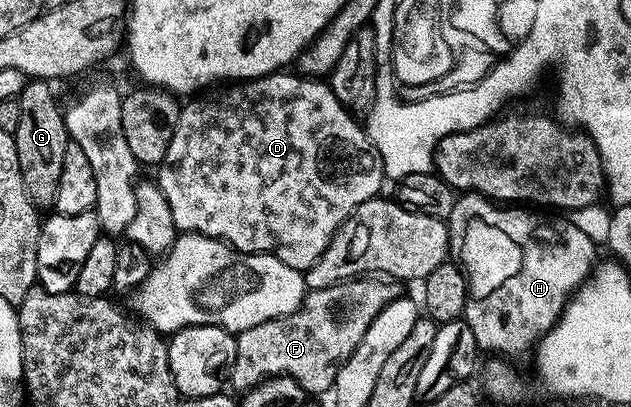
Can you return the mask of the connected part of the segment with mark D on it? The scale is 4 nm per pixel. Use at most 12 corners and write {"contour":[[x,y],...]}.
{"contour":[[324,79],[189,100],[180,233],[303,271],[386,184]]}

